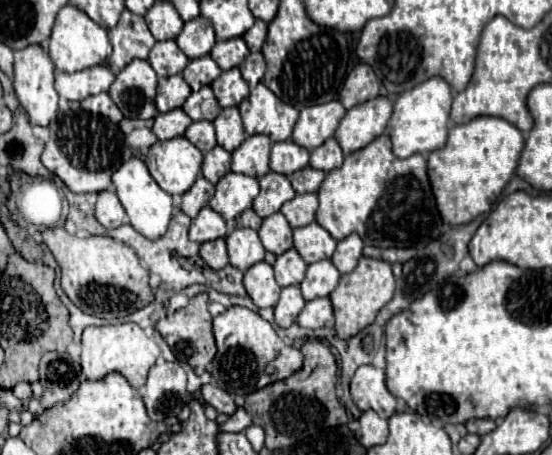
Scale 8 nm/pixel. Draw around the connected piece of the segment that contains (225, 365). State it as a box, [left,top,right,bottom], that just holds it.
[211,306,303,396]

